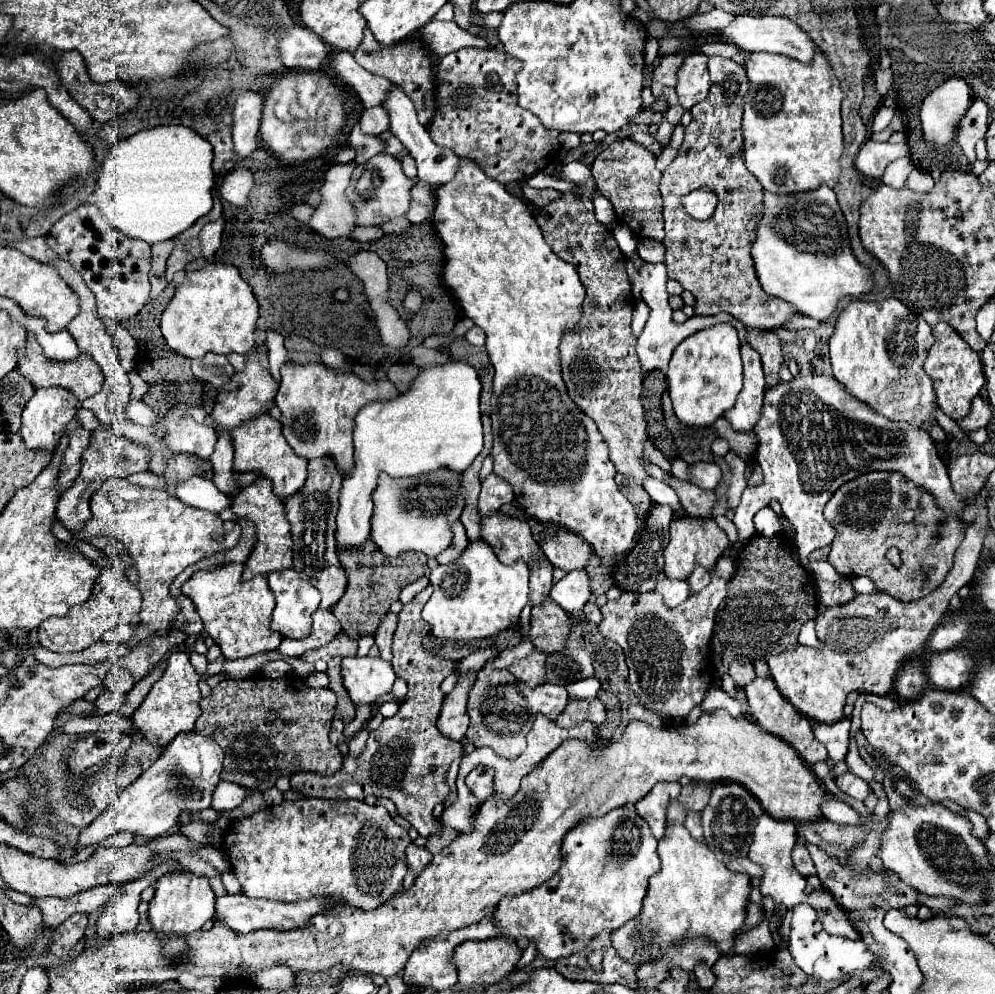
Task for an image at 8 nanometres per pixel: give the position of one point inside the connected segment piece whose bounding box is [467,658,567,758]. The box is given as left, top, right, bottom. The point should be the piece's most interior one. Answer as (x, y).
(501, 709)

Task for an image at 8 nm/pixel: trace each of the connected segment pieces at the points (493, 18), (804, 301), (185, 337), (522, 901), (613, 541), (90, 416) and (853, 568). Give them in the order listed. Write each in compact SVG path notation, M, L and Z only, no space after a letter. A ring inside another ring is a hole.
M493 12L493 14L473 14L471 22L479 24L479 26L487 26L487 28L497 28L501 24L501 14Z
M829 186L787 196L775 196L771 192L765 192L765 212L757 228L757 240L753 242L751 254L763 290L797 306L801 314L811 316L819 322L827 322L833 316L833 312L839 308L841 298L867 294L873 288L873 274L855 258L849 244L845 216L837 204L835 192Z
M207 264L201 270L185 274L185 282L177 286L171 304L165 308L161 318L161 332L167 344L185 358L203 358L207 352L213 354L247 354L255 348L255 322L259 318L257 300L251 286L239 276L237 268L231 264Z
M625 808L611 810L601 818L583 820L579 826L565 834L561 852L563 864L555 876L525 894L503 898L495 910L495 922L499 922L499 928L505 936L509 936L511 940L527 938L535 944L537 956L547 960L575 954L601 932L617 930L635 914L639 914L647 892L647 880L649 876L659 872L661 864L657 854L657 838L651 834L647 822L637 812Z
M461 158L459 172L451 182L437 188L435 198L433 224L445 244L443 282L457 296L463 312L485 330L485 346L491 364L495 366L491 396L495 438L491 456L495 460L495 474L513 486L515 500L527 516L579 534L603 560L615 560L629 554L637 542L637 514L613 480L617 470L609 460L607 444L595 422L575 406L561 378L561 336L579 324L585 300L585 288L575 266L563 262L551 246L547 246L537 220L527 206L509 194L504 185L487 178L475 162Z
M85 408L79 410L79 422L81 422L81 426L85 426L87 430L97 430L97 428L101 426L101 422L95 418L95 414L89 412L89 410L85 410Z
M867 472L849 480L827 502L825 518L837 528L829 564L847 578L867 576L879 592L903 602L919 600L941 586L965 532L965 524L959 518L939 510L927 490L915 486L899 472ZM903 510L915 510L915 518L903 522ZM891 546L901 552L899 568L885 556Z

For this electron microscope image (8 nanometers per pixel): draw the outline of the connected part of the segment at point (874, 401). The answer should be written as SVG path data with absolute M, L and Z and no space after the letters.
M895 298L879 302L855 300L841 312L829 340L833 376L853 398L865 402L875 412L929 432L937 424L933 416L937 408L933 384L923 370L929 346L935 342L931 330L921 316L917 318Z

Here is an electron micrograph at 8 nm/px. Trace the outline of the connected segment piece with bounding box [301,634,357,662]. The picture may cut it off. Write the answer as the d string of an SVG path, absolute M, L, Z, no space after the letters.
M339 634L335 636L329 644L317 648L317 650L311 650L307 654L301 656L301 660L307 660L307 662L315 662L315 660L331 660L335 656L355 656L357 654L357 640L349 638L347 634Z

